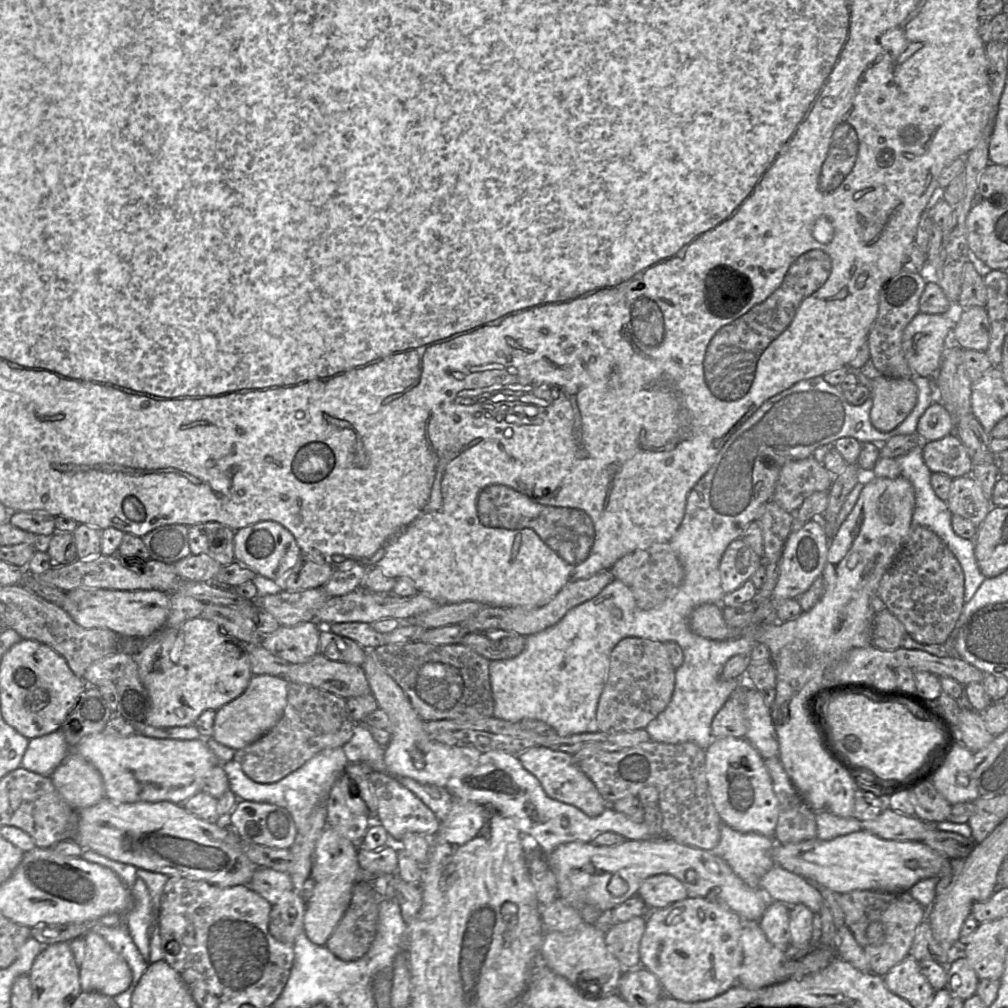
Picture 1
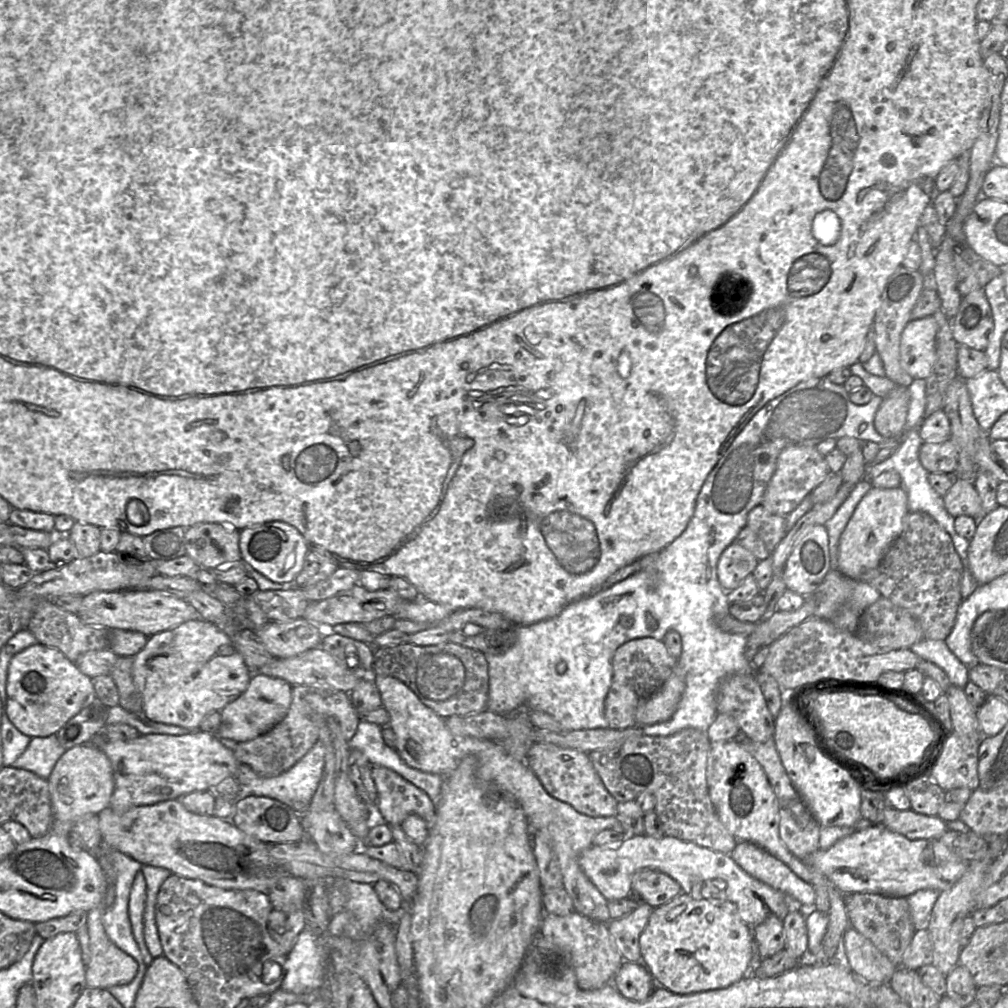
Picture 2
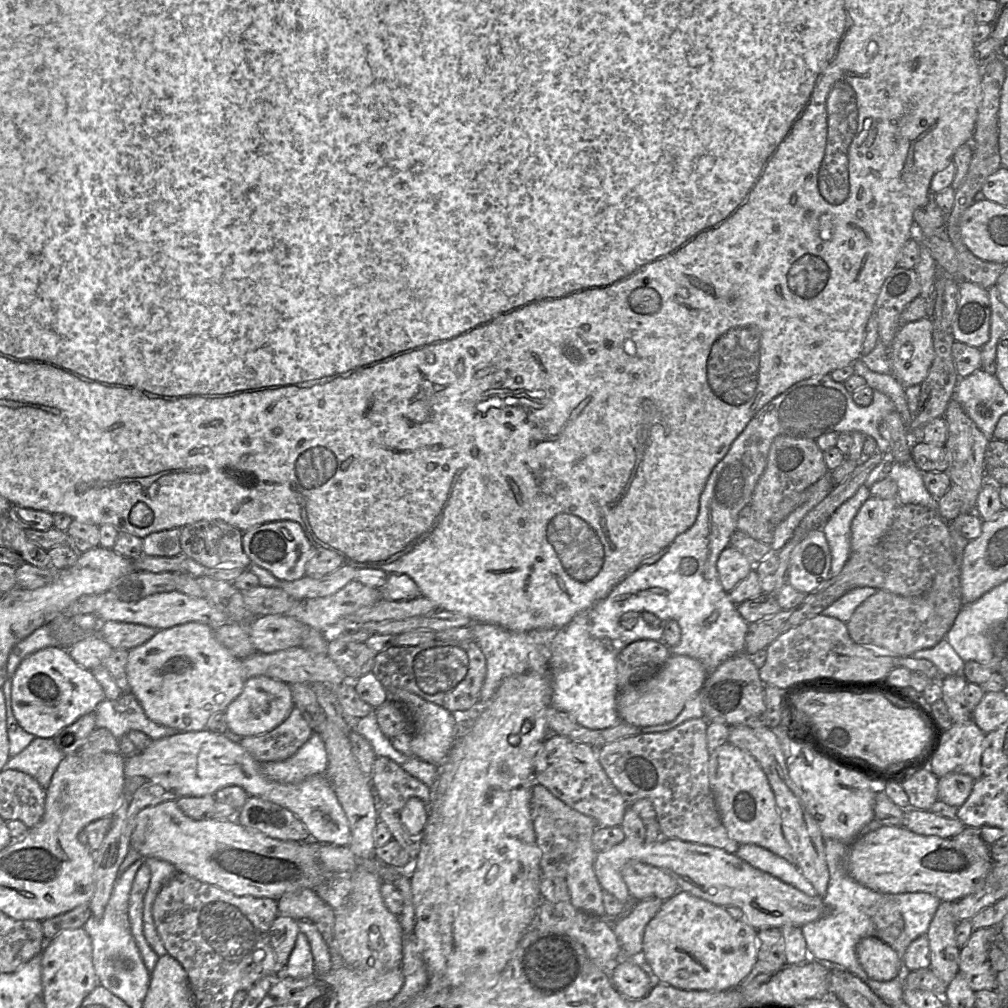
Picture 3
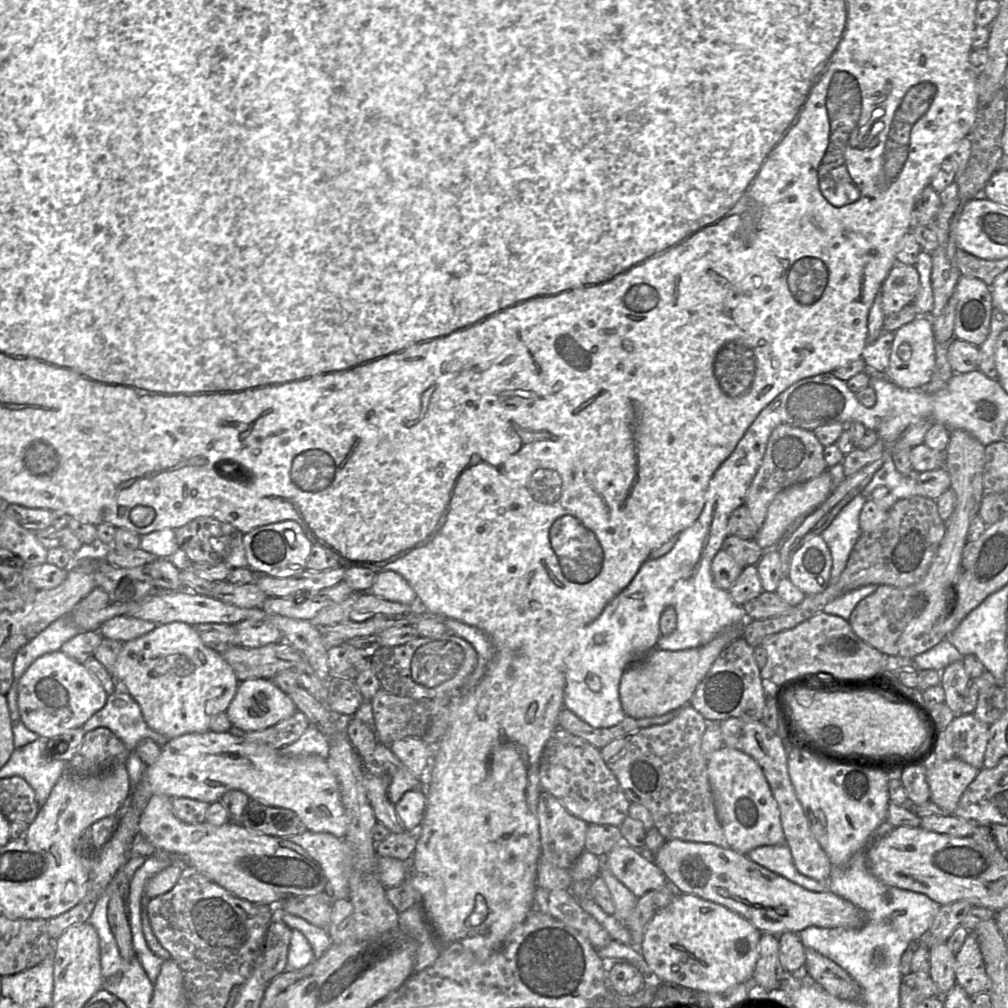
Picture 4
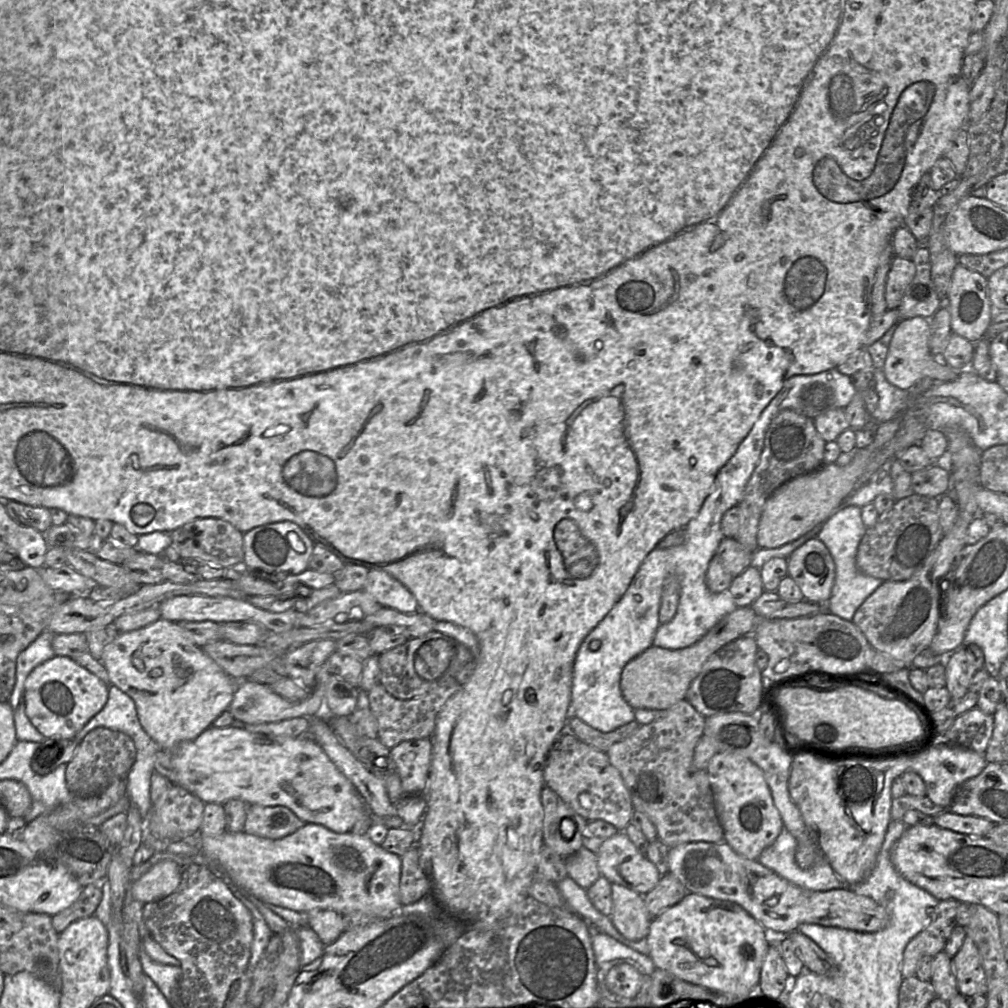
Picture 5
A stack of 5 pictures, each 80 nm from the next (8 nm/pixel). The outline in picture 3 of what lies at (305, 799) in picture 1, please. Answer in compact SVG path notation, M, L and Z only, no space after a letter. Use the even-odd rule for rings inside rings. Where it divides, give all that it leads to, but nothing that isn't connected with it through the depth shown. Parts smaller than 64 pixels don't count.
M314 732L309 740L288 759L261 764L262 772L281 783L298 783L313 775L322 775L328 768L324 741Z

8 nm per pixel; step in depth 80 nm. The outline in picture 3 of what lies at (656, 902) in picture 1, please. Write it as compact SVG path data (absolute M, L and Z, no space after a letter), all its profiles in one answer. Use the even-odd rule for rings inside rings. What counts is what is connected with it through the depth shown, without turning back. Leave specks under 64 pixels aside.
M631 860L621 869L631 900L647 898L668 900L679 890L678 884L665 871L649 864Z

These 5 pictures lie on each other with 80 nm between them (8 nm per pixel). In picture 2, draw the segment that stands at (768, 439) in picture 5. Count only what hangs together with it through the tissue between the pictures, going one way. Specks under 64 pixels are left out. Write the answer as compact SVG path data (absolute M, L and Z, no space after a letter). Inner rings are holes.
M788 446L777 459L776 470L770 479L761 505L770 513L787 516L830 474L823 455L813 446Z

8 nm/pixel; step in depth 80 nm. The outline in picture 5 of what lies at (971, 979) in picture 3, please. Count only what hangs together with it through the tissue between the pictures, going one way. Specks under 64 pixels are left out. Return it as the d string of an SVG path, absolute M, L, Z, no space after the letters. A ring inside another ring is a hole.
M966 935L963 944L952 958L958 991L966 998L986 995L986 975L980 954L973 940Z

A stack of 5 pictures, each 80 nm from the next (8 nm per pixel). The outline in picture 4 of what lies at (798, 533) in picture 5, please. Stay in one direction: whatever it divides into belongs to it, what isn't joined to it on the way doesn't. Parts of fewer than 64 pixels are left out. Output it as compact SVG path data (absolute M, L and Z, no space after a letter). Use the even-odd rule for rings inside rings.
M829 470L803 483L793 485L781 491L768 507L766 519L760 528L755 541L766 550L776 547L788 527L799 517L810 514L822 505L833 491L833 479Z

